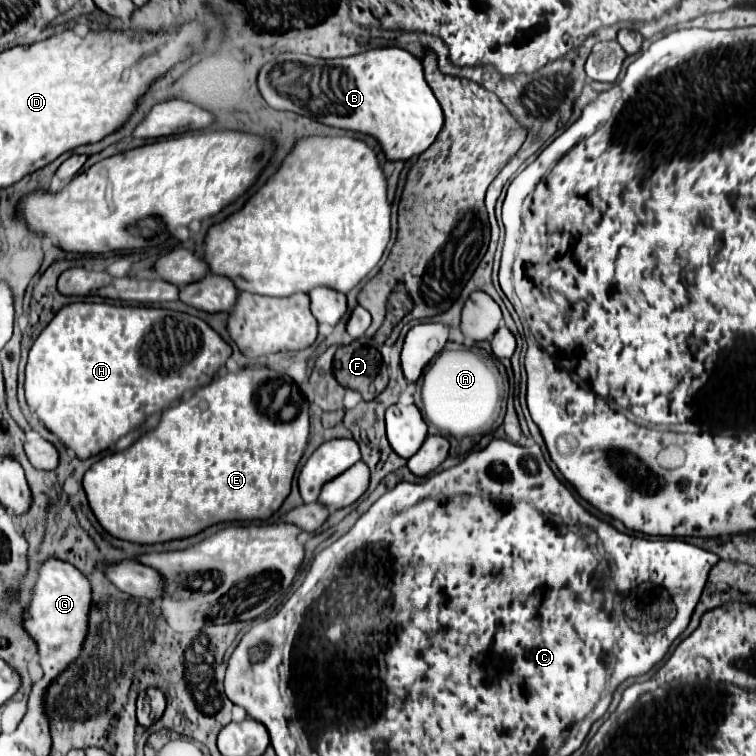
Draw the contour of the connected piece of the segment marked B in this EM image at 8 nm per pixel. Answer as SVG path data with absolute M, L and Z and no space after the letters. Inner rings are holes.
M378 48L334 60L286 52L264 68L258 88L274 110L296 112L328 126L374 136L388 160L418 156L442 130L442 108L424 80L422 62L406 50Z

